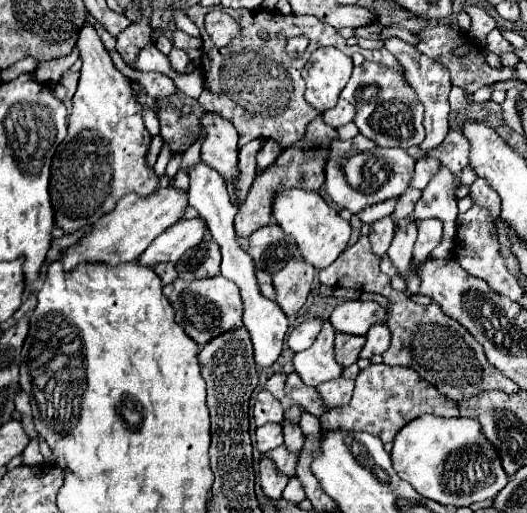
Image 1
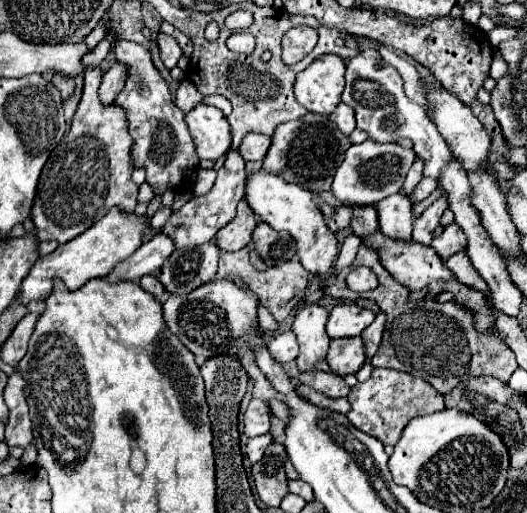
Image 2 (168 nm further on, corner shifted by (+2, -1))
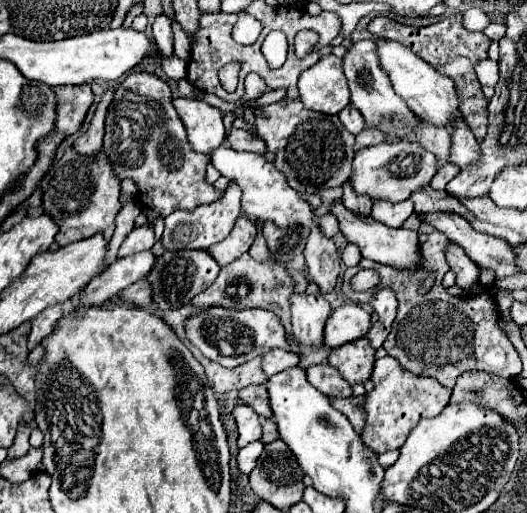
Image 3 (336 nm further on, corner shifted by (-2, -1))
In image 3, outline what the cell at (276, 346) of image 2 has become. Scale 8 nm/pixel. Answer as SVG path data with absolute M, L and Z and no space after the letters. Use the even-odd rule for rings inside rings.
M279 348L263 354L263 362L261 362L261 368L267 376L273 376L277 372L283 372L291 366L297 366L299 364L299 356L295 352L283 352Z

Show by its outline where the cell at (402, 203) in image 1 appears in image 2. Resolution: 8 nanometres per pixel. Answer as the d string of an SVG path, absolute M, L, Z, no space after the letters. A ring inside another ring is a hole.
M421 180L421 182L415 186L415 190L411 192L411 196L409 196L411 204L417 204L417 202L425 200L425 198L435 190L435 188L437 188L435 180Z

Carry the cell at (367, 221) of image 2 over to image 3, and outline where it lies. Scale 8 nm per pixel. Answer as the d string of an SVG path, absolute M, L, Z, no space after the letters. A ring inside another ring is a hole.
M349 180L343 184L343 198L341 198L341 202L343 202L345 208L349 208L351 212L363 214L363 216L369 216L371 204L373 204L367 194L357 194L357 192L351 188Z

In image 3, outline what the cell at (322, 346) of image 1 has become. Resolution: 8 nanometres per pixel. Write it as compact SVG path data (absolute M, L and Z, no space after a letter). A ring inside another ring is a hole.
M291 294L291 324L295 338L305 346L321 346L331 306L321 294Z

